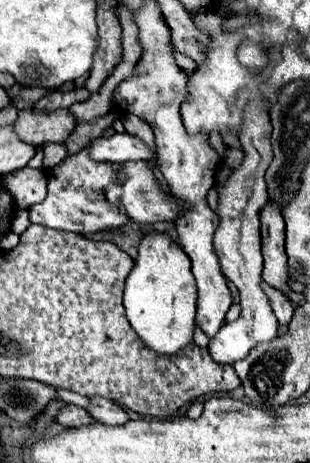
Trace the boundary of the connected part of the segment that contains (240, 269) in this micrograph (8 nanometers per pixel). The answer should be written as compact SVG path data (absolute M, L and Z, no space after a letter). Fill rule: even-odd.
M248 101L248 117L244 119L244 129L240 129L240 145L244 151L244 161L238 169L230 173L226 183L218 187L218 209L220 217L218 229L214 233L214 249L220 261L222 273L238 287L242 313L234 323L224 323L216 337L212 337L208 349L214 361L232 365L238 359L244 359L252 347L260 341L272 341L278 331L278 321L272 313L270 301L260 289L262 283L262 253L260 253L260 211L268 201L264 173L268 169L268 161L272 161L270 147L270 115L264 109L264 101Z

